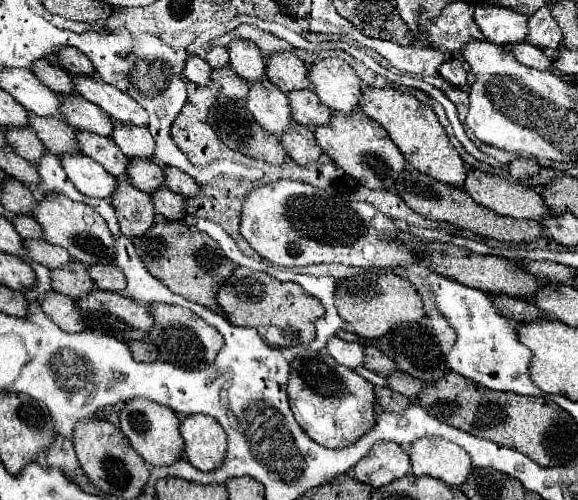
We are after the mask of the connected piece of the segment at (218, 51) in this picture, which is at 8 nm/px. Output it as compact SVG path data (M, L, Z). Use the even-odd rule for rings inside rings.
M211 47L211 49L205 53L205 61L207 61L213 69L219 69L219 67L229 65L229 53L227 53L225 47Z

